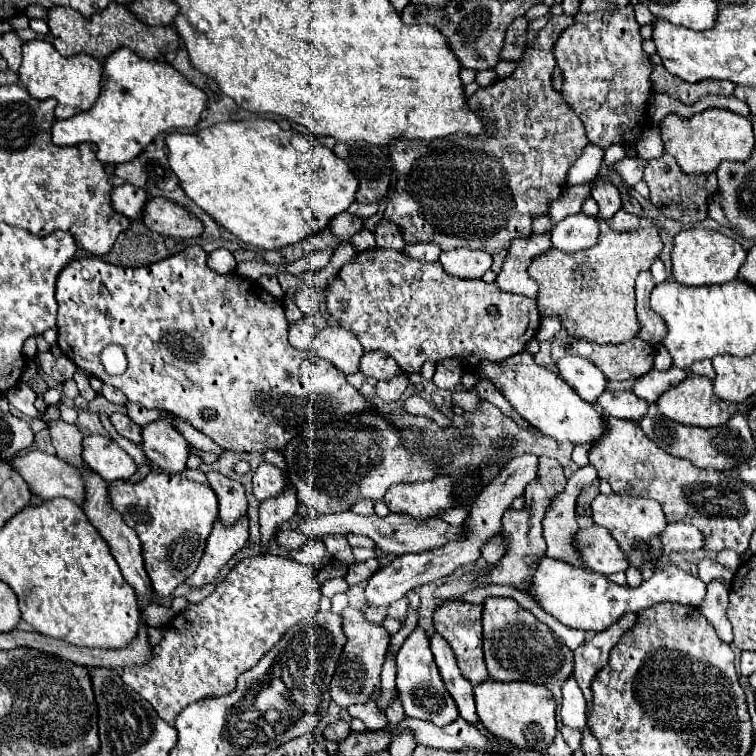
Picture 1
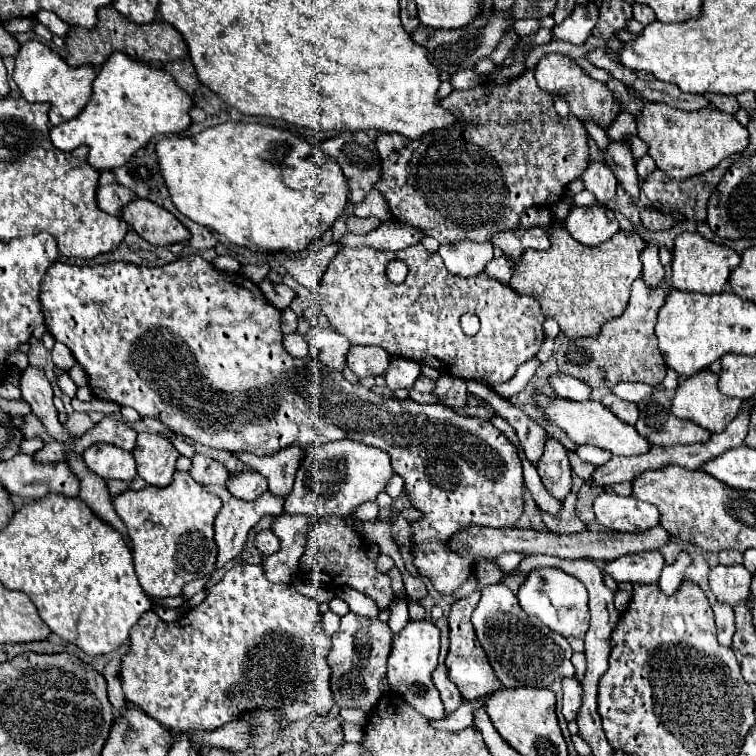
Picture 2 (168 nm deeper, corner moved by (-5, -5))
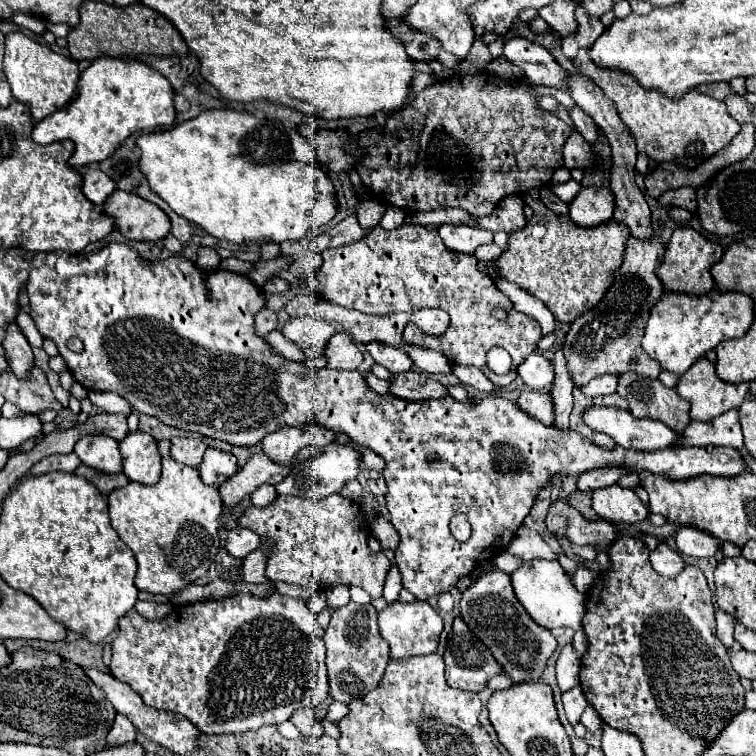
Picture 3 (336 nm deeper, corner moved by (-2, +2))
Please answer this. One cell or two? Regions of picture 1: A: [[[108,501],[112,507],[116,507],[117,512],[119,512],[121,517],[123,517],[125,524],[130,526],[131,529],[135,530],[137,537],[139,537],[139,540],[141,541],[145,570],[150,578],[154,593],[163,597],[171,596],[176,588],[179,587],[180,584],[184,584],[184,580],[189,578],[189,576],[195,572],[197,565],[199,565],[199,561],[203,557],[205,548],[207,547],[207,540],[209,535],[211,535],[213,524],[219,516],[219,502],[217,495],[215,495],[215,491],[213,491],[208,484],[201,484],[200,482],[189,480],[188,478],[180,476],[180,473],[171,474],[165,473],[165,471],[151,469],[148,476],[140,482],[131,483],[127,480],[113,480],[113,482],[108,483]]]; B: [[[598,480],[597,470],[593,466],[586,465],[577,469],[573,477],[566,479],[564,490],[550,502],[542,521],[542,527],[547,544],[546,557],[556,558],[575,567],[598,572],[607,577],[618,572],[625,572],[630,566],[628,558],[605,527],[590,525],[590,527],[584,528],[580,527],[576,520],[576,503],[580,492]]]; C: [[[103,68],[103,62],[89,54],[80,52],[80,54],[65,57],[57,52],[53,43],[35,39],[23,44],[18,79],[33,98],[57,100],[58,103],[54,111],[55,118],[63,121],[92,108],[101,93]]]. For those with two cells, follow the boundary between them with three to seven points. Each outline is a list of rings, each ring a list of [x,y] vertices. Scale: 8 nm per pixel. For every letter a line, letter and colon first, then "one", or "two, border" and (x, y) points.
A: one
B: two, border (580, 527), (575, 532), (571, 544), (576, 551), (576, 556), (584, 567)
C: one

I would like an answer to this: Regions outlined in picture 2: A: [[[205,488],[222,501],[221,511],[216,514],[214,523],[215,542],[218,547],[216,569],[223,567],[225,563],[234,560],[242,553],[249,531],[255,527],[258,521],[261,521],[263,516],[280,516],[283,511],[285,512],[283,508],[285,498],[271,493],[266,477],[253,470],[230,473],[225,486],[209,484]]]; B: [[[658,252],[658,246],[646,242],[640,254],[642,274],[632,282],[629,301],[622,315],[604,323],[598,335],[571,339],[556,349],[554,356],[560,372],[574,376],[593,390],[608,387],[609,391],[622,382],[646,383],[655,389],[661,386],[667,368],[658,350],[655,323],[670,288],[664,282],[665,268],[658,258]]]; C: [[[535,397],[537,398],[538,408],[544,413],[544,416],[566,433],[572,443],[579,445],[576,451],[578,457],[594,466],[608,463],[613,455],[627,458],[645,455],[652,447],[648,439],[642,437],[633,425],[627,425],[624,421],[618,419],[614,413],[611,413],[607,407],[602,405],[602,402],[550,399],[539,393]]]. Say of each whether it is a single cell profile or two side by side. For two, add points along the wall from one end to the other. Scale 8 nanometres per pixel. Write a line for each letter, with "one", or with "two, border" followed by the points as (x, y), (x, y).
A: two, border (225, 485), (236, 497), (246, 500), (256, 498), (266, 490), (269, 490)
B: two, border (640, 277), (650, 286), (654, 286), (663, 280)
C: two, border (579, 446), (585, 443), (594, 444), (605, 448), (612, 455)

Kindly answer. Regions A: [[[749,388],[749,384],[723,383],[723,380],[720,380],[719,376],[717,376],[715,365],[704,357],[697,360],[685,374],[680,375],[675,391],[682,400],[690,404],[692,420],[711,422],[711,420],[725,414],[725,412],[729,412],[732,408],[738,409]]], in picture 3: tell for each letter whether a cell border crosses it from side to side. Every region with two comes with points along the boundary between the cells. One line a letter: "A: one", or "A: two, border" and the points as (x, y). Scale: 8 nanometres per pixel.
A: one

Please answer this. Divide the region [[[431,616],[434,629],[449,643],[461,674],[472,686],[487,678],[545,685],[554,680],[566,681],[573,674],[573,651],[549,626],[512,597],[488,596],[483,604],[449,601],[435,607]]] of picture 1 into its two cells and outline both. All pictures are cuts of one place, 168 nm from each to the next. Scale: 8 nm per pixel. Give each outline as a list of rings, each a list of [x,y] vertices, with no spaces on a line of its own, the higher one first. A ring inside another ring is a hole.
[[[488,596],[484,600],[482,611],[483,653],[484,661],[490,678],[499,682],[524,681],[531,684],[545,685],[554,680],[566,681],[573,674],[574,655],[567,648],[560,636],[551,631],[546,624],[541,623],[529,609],[519,605],[514,598]]]
[[[459,600],[449,601],[440,607],[435,607],[431,614],[434,629],[449,643],[459,669],[461,669],[461,674],[472,686],[490,678],[483,653],[482,611],[484,611],[483,604]]]

